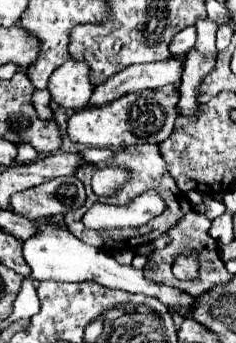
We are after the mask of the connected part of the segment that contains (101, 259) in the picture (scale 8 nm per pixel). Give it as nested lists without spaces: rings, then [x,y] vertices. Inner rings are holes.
[[[45,219],[35,221],[35,223],[39,225],[39,233],[33,235],[31,239],[23,241],[23,257],[25,257],[27,265],[31,267],[31,281],[37,279],[37,281],[75,283],[75,281],[93,279],[109,289],[121,289],[127,293],[141,293],[141,295],[159,299],[171,311],[189,311],[193,307],[195,297],[191,297],[191,295],[187,295],[171,285],[145,279],[141,269],[133,269],[131,265],[121,265],[111,255],[99,255],[99,249],[75,239],[75,235],[71,235],[69,229],[57,229],[57,227],[49,225]]]

